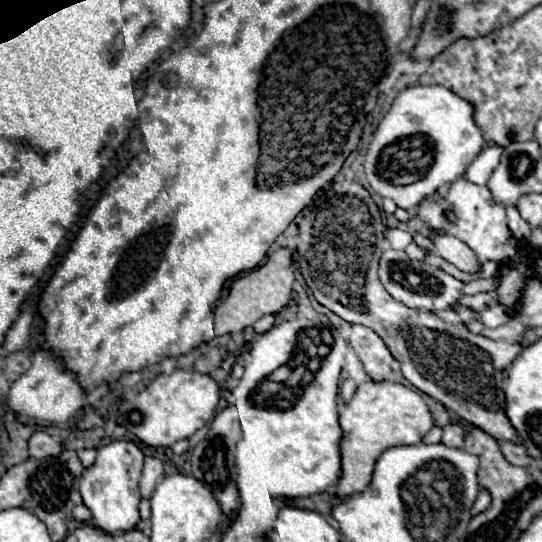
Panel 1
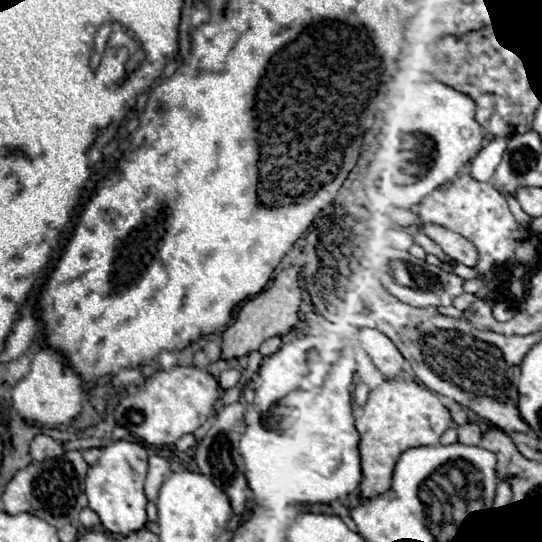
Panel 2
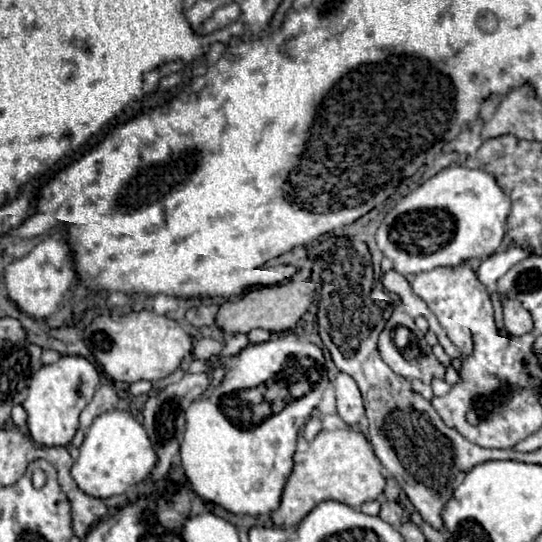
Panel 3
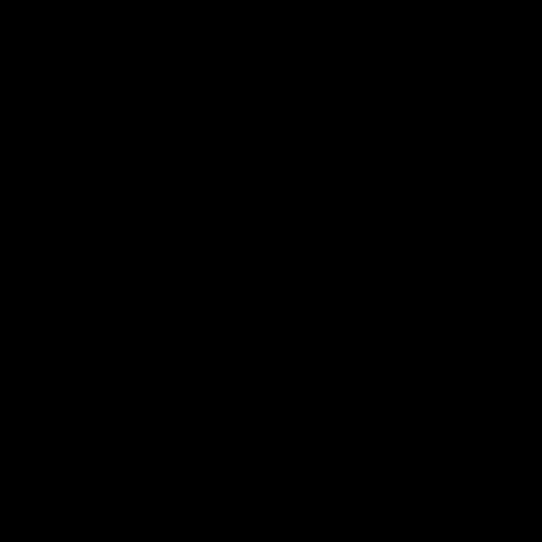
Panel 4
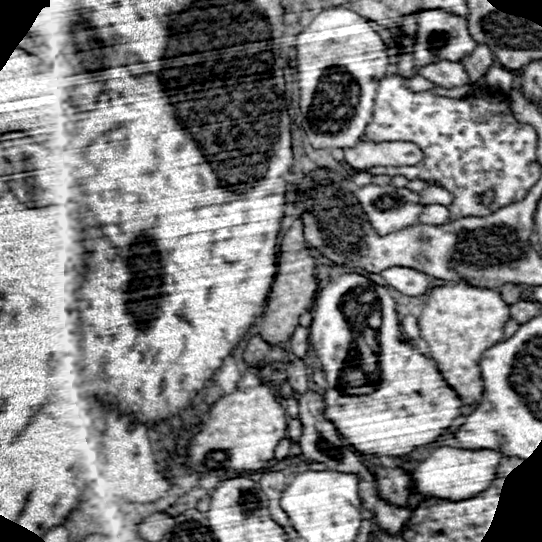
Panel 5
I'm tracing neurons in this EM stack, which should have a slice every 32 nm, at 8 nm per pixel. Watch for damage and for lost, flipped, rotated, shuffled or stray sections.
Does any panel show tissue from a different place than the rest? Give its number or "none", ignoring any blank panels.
none

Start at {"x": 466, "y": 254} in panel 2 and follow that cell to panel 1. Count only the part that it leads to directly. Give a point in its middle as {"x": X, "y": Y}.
{"x": 456, "y": 251}

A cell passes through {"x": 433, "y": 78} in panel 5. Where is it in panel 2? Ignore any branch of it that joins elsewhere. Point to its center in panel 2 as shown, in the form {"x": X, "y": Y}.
{"x": 535, "y": 201}

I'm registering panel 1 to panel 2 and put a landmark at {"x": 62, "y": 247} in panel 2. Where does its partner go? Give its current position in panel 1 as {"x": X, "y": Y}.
{"x": 70, "y": 244}

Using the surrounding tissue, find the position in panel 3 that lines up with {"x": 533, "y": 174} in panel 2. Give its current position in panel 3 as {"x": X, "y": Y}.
{"x": 529, "y": 297}

